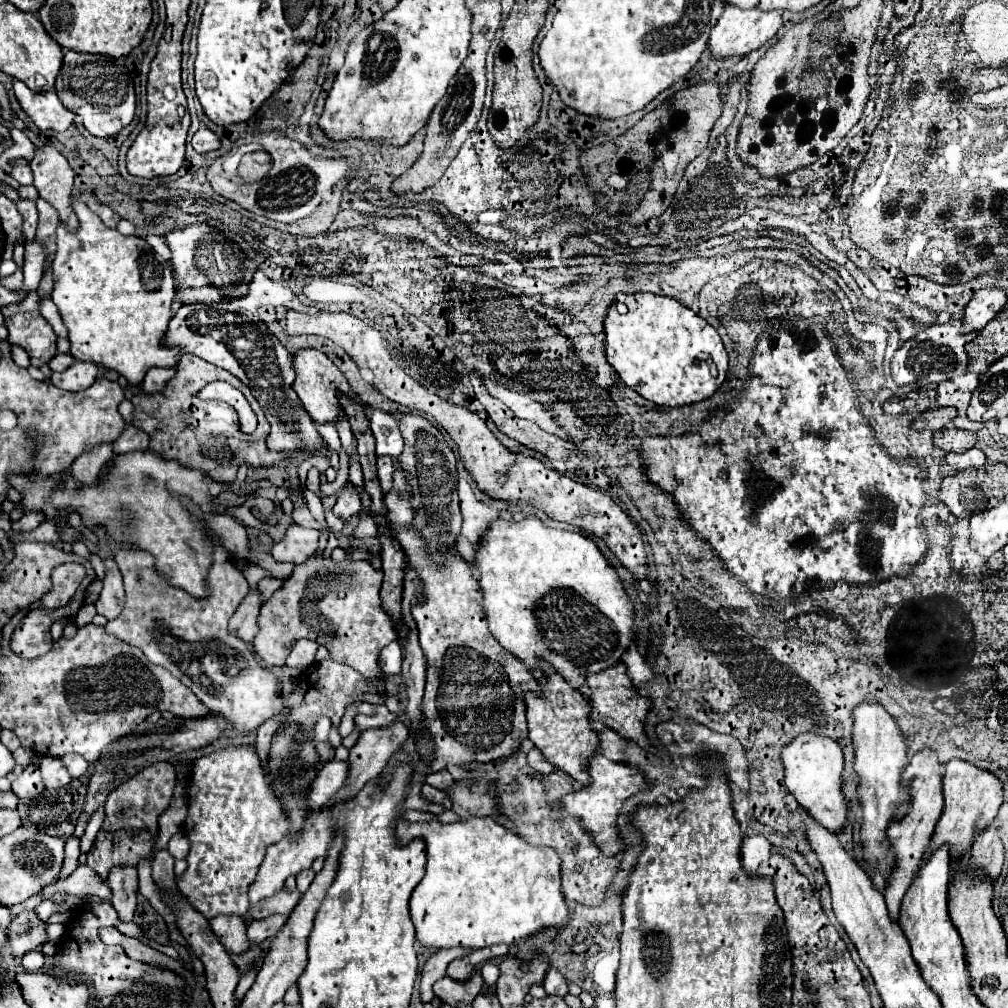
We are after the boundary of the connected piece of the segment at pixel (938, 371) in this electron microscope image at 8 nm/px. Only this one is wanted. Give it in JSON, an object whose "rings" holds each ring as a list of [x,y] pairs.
{"rings":[[[950,319],[948,323],[934,323],[914,335],[912,339],[904,341],[904,345],[896,351],[892,357],[892,379],[896,385],[906,385],[906,383],[938,383],[948,379],[954,371],[966,373],[968,369],[968,355],[964,345],[970,343],[978,333],[960,333],[962,319]]]}

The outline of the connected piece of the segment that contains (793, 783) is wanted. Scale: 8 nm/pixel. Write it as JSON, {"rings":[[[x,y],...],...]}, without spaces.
{"rings":[[[812,731],[796,735],[782,747],[780,761],[784,765],[784,785],[796,801],[832,833],[838,833],[846,823],[846,801],[842,795],[842,749],[836,741]]]}

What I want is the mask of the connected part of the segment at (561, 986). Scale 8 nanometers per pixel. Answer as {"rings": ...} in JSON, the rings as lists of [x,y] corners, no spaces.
{"rings":[[[550,969],[542,981],[542,987],[548,995],[560,995],[564,997],[568,993],[568,985],[566,985],[566,977],[560,975],[556,969]]]}

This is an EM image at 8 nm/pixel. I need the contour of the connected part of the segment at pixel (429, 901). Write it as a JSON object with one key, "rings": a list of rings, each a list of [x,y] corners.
{"rings":[[[470,817],[458,823],[400,823],[396,839],[407,845],[414,837],[422,837],[428,849],[426,875],[418,883],[410,899],[410,917],[416,927],[416,937],[426,947],[472,947],[484,949],[492,945],[518,945],[536,935],[540,929],[564,927],[570,919],[564,895],[560,891],[560,857],[556,849],[530,845],[520,835],[504,829],[492,817]]]}

